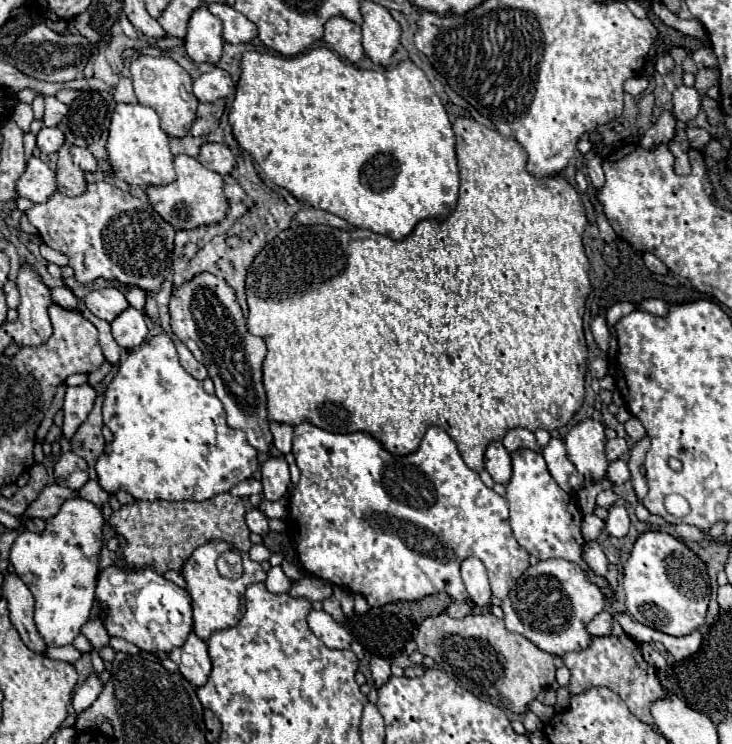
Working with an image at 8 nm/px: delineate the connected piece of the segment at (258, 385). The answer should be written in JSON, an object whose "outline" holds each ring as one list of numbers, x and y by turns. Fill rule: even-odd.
{"outline":[[201,272,173,290,169,314,173,334,203,366,207,366,209,378,215,382,215,394,223,402,227,424,231,428,243,430,255,450,269,452,273,436,267,424,267,400,263,388,263,360,267,346,261,336,253,336,247,330,235,290,223,278]]}

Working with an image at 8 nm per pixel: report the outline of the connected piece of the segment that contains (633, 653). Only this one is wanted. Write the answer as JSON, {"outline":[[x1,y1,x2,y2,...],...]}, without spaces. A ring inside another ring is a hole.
{"outline":[[611,634,611,636,593,638,589,648,581,652,569,652,563,656,563,660,565,660,565,666,571,670,571,682,567,686,571,694,581,694,593,686,607,686,623,698,623,702,627,704,633,716,653,726,649,706,651,702,663,698,665,690,657,680,655,668,645,662,645,658,641,656,641,650,627,634]]}

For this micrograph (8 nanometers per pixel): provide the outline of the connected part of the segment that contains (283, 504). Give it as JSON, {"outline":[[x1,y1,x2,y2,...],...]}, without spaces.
{"outline":[[283,497,277,502,271,502,267,504,266,500,262,501,258,509,265,514,268,518,284,519,288,516,289,500]]}

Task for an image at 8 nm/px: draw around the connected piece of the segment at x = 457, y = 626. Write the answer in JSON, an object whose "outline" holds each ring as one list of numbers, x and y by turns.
{"outline":[[443,612,425,618,415,642,423,656,431,656,465,690,481,700,501,702,511,712,525,712,527,702,535,700,541,688,555,682,553,656,539,650,523,634,507,632,505,622,491,612,465,618,451,618]]}

